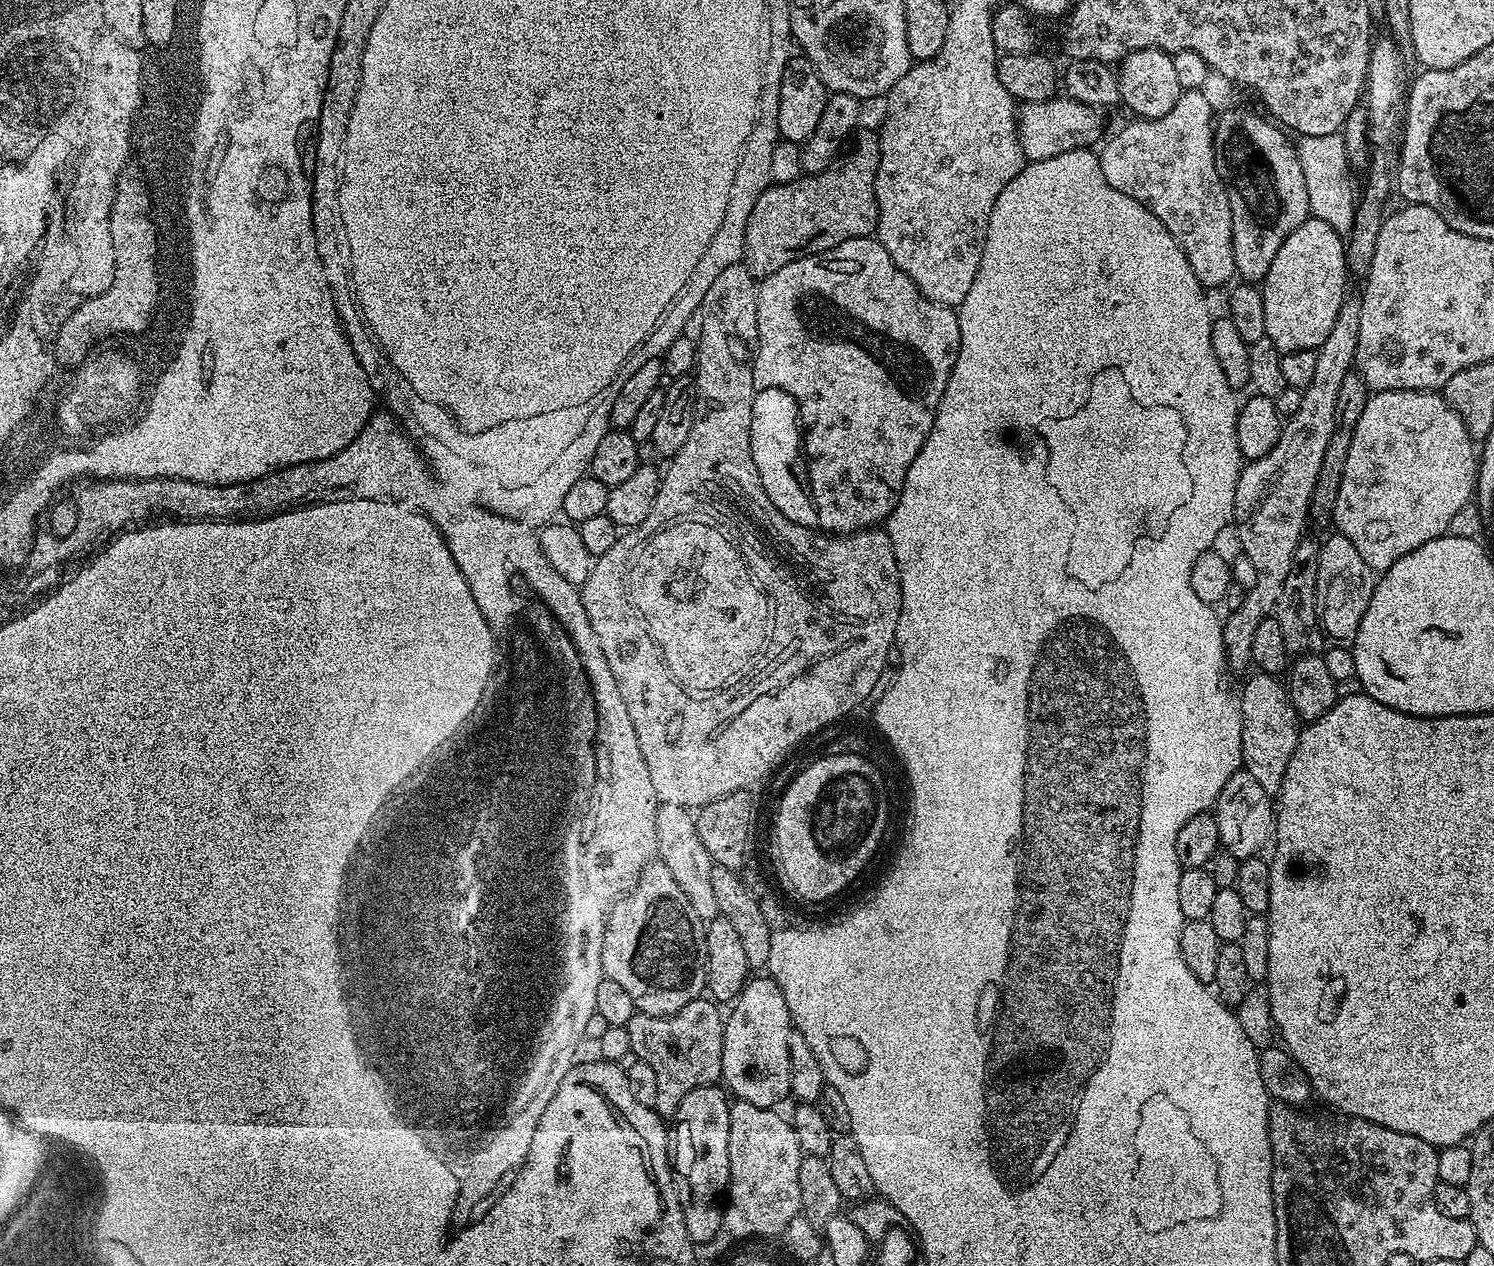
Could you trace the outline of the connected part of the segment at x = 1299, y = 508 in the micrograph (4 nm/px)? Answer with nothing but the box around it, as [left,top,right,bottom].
[1223,295,1362,672]

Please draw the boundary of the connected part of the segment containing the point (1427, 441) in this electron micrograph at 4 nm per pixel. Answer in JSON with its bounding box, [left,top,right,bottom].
[1332,391,1478,574]

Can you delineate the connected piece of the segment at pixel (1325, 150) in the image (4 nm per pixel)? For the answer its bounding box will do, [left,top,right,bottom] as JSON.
[1296,135,1358,233]

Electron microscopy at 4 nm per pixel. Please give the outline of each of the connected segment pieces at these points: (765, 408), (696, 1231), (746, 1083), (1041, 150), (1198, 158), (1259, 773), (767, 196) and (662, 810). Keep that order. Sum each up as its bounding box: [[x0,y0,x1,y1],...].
[[750,387,816,528],[674,1084,730,1245],[722,974,794,1109],[1016,98,1104,161],[1099,90,1236,290],[1238,671,1302,794],[743,127,880,278],[656,803,720,922]]

